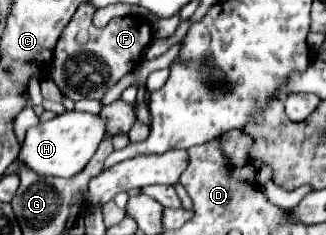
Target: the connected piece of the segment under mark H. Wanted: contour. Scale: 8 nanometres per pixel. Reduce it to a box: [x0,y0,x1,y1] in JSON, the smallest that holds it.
[19,111,107,177]

